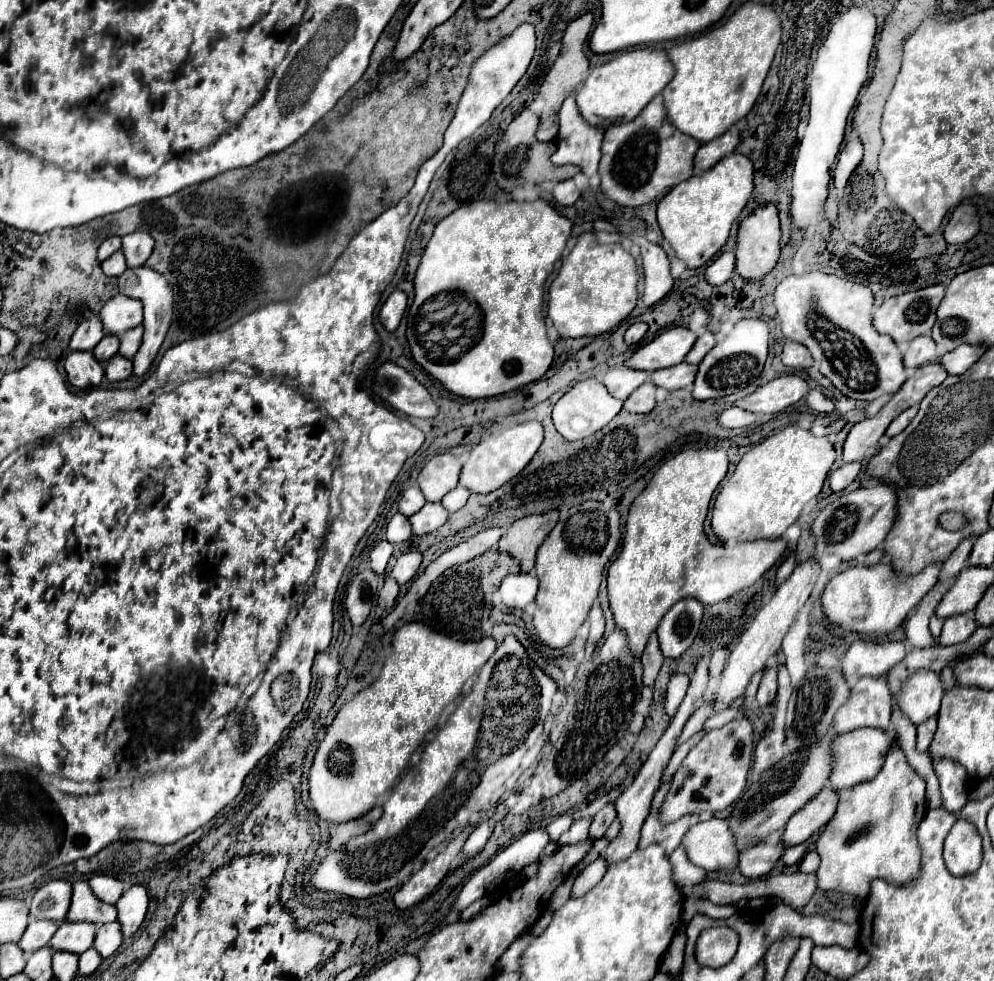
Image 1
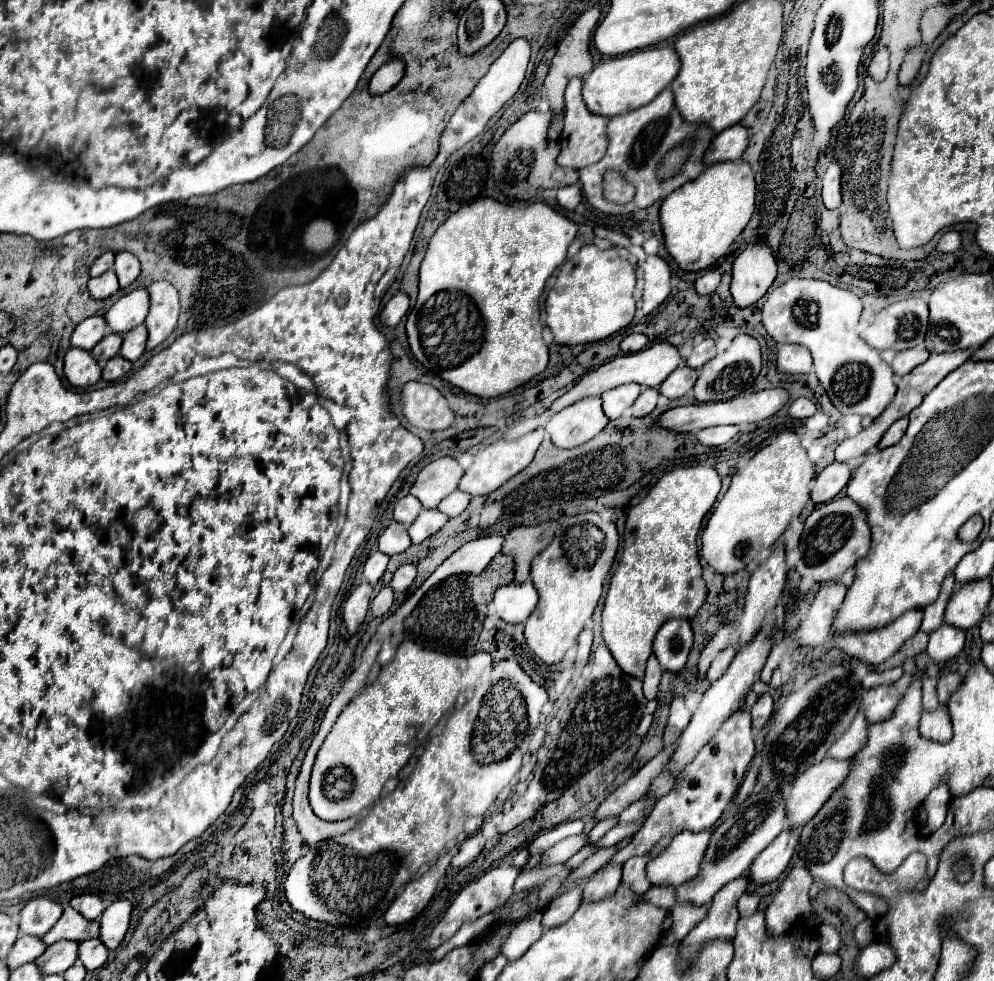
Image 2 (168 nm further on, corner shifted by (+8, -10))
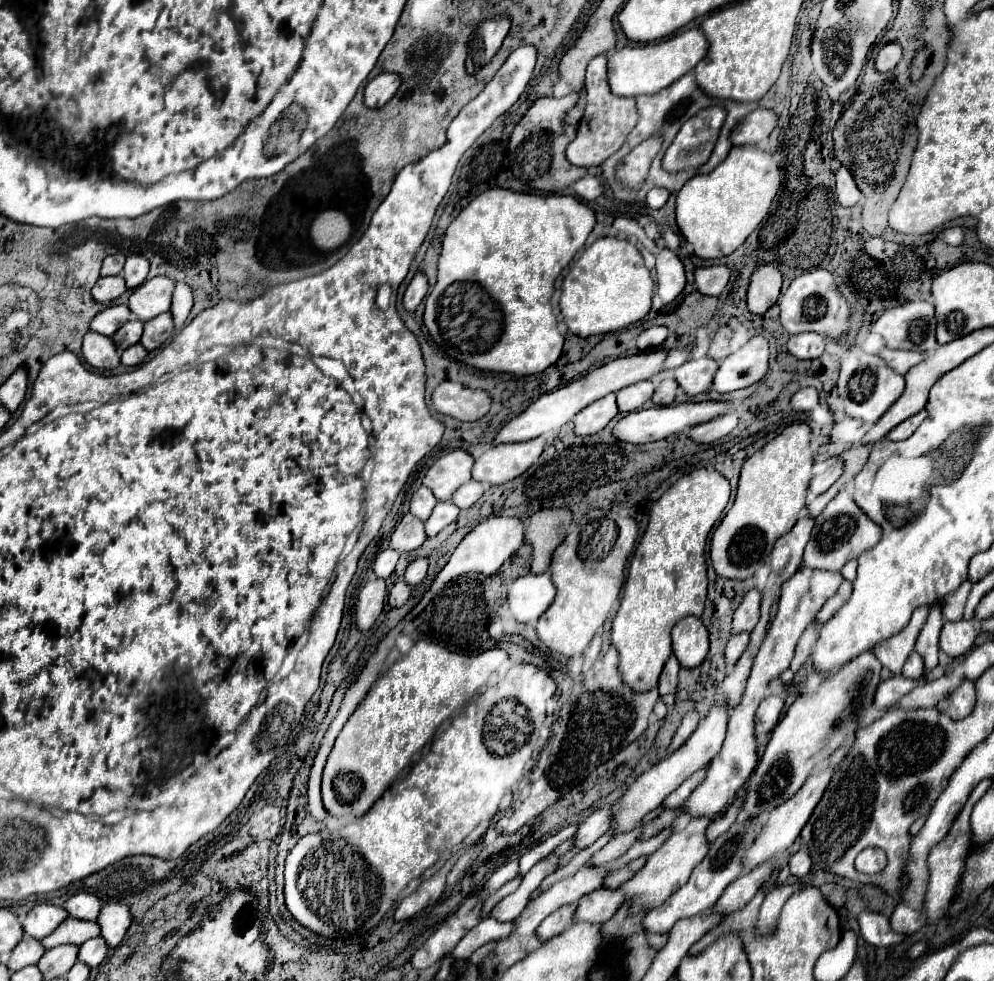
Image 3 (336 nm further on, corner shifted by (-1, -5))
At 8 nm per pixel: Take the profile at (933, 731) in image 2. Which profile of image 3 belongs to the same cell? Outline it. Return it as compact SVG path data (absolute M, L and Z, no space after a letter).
M964 679L962 685L948 695L946 699L942 699L936 707L938 711L942 711L944 715L948 715L950 719L964 719L966 715L972 713L976 703L976 693L974 693L974 681Z

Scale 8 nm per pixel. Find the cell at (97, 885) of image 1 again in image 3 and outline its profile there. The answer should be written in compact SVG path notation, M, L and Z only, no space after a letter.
M78 893L78 895L70 897L64 907L66 907L70 917L86 919L86 921L96 921L102 905L104 903L94 893Z

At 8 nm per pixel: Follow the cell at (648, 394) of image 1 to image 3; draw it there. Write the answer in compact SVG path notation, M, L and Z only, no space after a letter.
M664 379L664 381L658 385L658 389L654 391L652 401L654 401L656 405L670 405L670 403L674 401L674 397L676 397L676 389L678 389L678 383L676 383L674 379Z

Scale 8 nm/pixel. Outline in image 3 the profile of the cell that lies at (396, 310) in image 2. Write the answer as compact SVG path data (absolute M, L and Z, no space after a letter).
M416 273L414 279L410 281L406 293L404 293L404 307L406 307L406 311L414 313L416 307L420 305L420 301L424 299L426 291L428 291L428 281L426 281L426 277L424 277L422 273Z

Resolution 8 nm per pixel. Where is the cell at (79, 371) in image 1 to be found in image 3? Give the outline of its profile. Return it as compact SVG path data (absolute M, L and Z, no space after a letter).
M92 331L84 337L82 355L84 355L84 361L98 371L112 371L120 365L120 355L112 339L92 333Z

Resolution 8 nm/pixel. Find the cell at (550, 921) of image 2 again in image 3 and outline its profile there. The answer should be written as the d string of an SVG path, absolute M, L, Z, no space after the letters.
M576 903L570 905L570 907L560 907L546 921L542 921L538 931L536 931L538 939L548 941L548 939L560 935L564 929L568 929L572 925L572 921L574 921L574 907L576 907Z

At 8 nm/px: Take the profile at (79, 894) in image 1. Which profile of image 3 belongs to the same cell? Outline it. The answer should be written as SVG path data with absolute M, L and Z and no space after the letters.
M66 917L62 921L62 927L58 927L58 931L54 931L46 939L42 939L42 945L46 949L52 949L56 945L64 945L64 943L82 945L84 941L98 937L98 935L100 935L100 927L96 921L82 921L82 919Z

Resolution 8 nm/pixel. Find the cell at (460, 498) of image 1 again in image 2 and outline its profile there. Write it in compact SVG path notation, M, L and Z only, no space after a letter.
M455 490L449 498L445 498L445 500L439 502L437 510L441 510L443 514L447 514L449 518L453 518L453 516L459 516L469 506L469 500L471 500L471 496L467 492Z

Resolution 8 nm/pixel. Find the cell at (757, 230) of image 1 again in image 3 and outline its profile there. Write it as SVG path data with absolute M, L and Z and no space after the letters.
M774 263L758 265L748 285L748 309L752 313L766 313L776 303L780 287L782 287L782 273Z

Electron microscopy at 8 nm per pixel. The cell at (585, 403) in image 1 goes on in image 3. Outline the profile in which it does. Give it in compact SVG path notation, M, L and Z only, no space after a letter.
M606 395L600 401L594 401L590 407L584 407L574 417L574 435L594 435L602 431L618 415L616 395Z

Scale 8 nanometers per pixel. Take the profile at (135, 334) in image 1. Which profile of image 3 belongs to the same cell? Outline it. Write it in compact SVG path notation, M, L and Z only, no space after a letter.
M162 313L162 315L144 323L144 333L142 333L140 343L148 351L154 351L160 345L164 345L172 335L174 335L174 325L170 319L170 313Z

